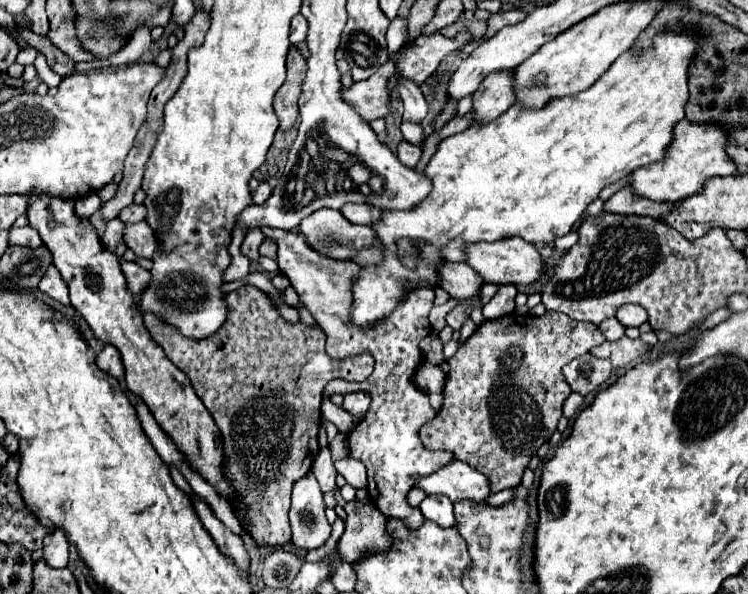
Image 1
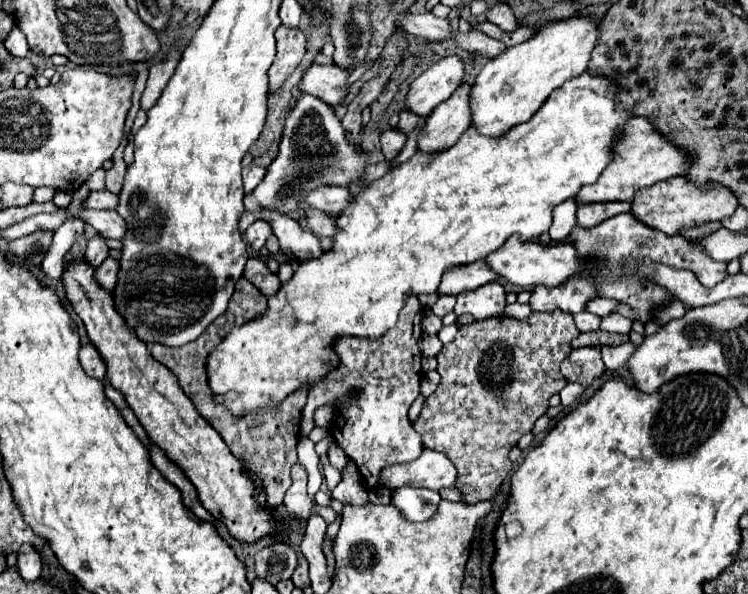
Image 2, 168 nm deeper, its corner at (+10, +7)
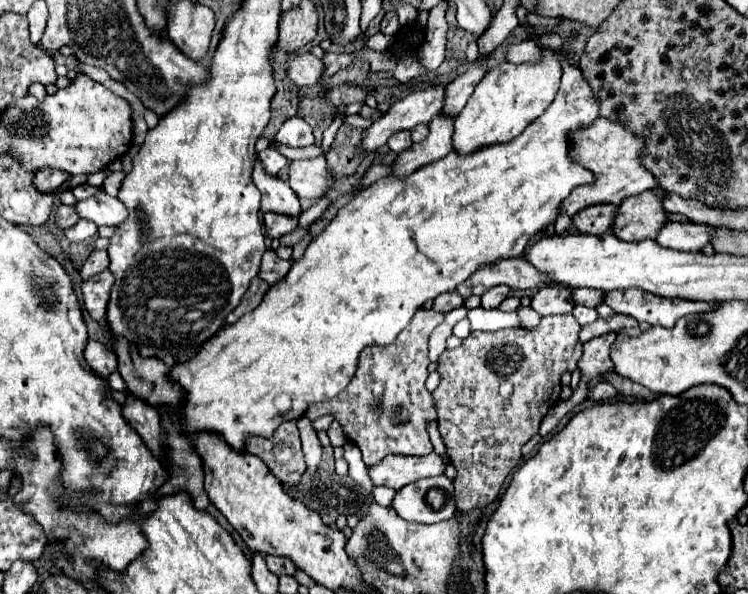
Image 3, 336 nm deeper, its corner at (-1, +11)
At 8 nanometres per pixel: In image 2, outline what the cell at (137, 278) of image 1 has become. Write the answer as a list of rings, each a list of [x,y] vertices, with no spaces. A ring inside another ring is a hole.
[[[100,264],[100,268],[96,268],[94,272],[94,280],[108,292],[112,292],[114,284],[116,284],[116,274],[120,270],[120,264]]]

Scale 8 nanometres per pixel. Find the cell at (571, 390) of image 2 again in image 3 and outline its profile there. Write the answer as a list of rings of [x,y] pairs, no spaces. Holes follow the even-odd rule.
[[[597,382],[589,390],[589,398],[591,400],[609,400],[609,398],[615,398],[615,396],[617,396],[617,390],[609,382]]]

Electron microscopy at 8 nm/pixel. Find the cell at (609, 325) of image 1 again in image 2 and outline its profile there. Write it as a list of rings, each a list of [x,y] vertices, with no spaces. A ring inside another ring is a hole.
[[[584,310],[584,312],[574,314],[574,324],[576,324],[576,328],[580,332],[592,332],[592,330],[596,330],[600,326],[600,318]]]

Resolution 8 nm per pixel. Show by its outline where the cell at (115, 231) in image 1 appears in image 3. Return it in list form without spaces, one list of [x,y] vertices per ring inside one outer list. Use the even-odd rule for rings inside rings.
[[[93,250],[91,256],[87,258],[87,262],[81,268],[81,278],[87,280],[99,272],[103,272],[109,266],[109,256],[105,250]]]

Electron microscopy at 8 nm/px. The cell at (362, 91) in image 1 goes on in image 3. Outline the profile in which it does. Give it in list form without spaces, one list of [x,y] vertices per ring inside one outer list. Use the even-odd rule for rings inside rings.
[[[309,52],[291,54],[289,62],[287,62],[287,74],[297,86],[319,84],[321,76],[323,76],[323,70],[325,70],[323,62]]]

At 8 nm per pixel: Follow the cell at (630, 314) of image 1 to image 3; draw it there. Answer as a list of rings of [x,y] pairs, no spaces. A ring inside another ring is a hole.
[[[577,288],[577,290],[573,290],[573,296],[575,296],[573,300],[577,304],[589,306],[589,308],[597,308],[597,306],[603,304],[603,292],[599,292],[599,290],[581,290],[581,288]]]

